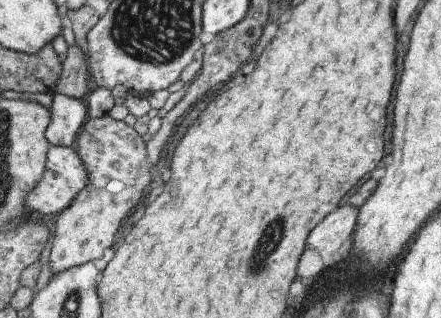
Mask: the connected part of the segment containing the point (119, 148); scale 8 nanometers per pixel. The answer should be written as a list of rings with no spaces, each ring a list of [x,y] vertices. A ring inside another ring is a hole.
[[[105,114],[89,117],[77,136],[77,155],[85,163],[89,183],[77,193],[71,205],[59,213],[55,223],[53,245],[47,252],[53,275],[101,259],[103,251],[113,245],[119,226],[133,217],[134,208],[143,200],[147,185],[152,181],[146,143],[133,126]]]

